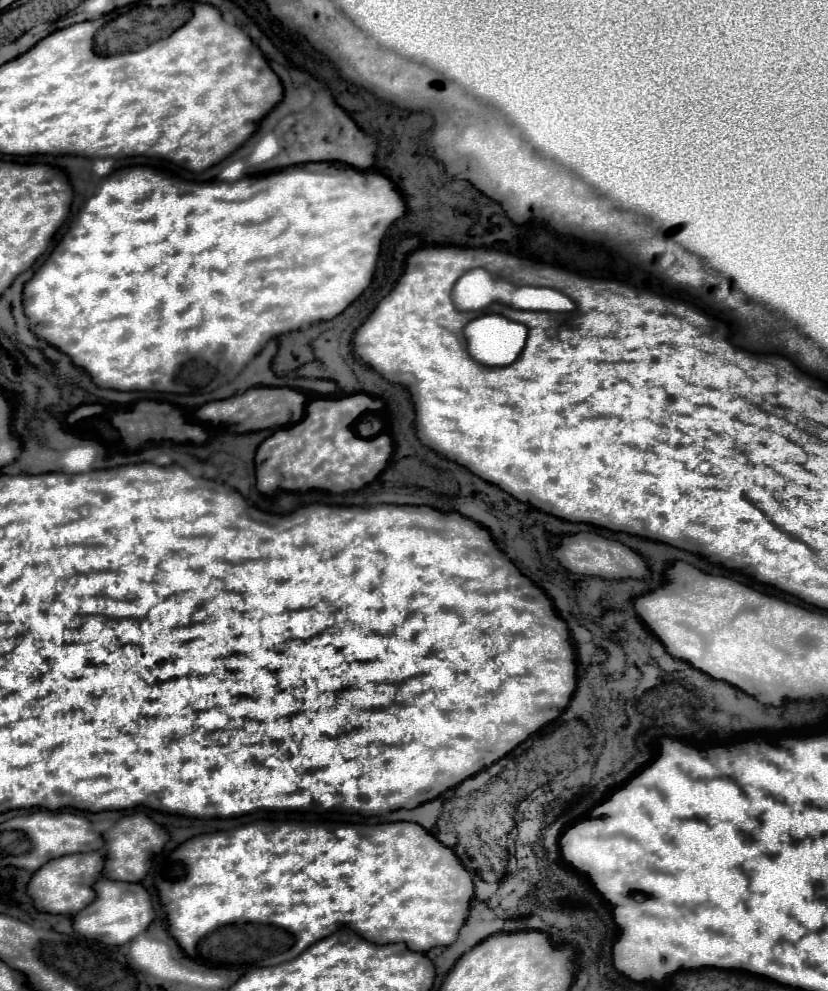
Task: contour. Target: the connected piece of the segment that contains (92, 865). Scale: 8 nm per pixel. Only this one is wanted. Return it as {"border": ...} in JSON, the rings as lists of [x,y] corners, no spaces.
{"border":[[[87,852],[87,854],[71,854],[65,858],[55,858],[37,870],[27,882],[27,896],[31,896],[35,908],[47,914],[75,914],[83,910],[89,902],[93,902],[95,892],[93,884],[101,878],[103,870],[103,852]]]}

